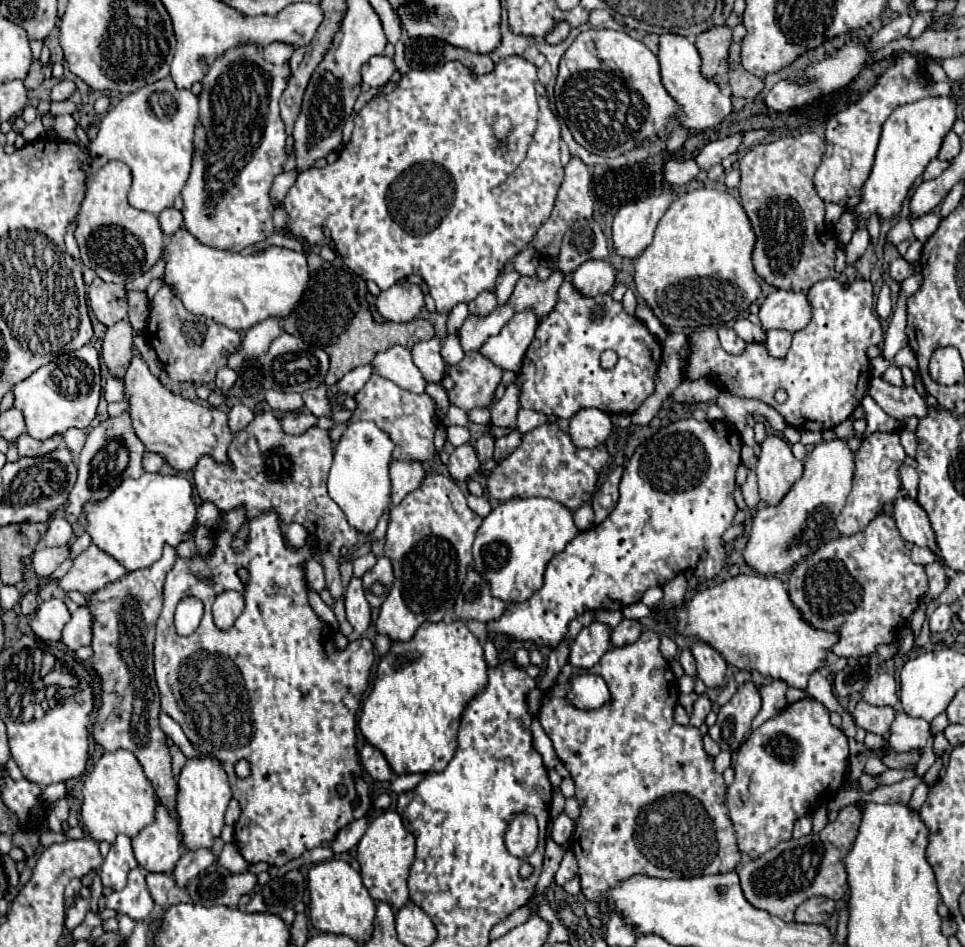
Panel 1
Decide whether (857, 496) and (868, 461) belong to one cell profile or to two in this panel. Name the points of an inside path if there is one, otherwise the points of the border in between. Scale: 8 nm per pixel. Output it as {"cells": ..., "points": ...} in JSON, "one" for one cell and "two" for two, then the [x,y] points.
{"cells":"one","points":[[871,482]]}

